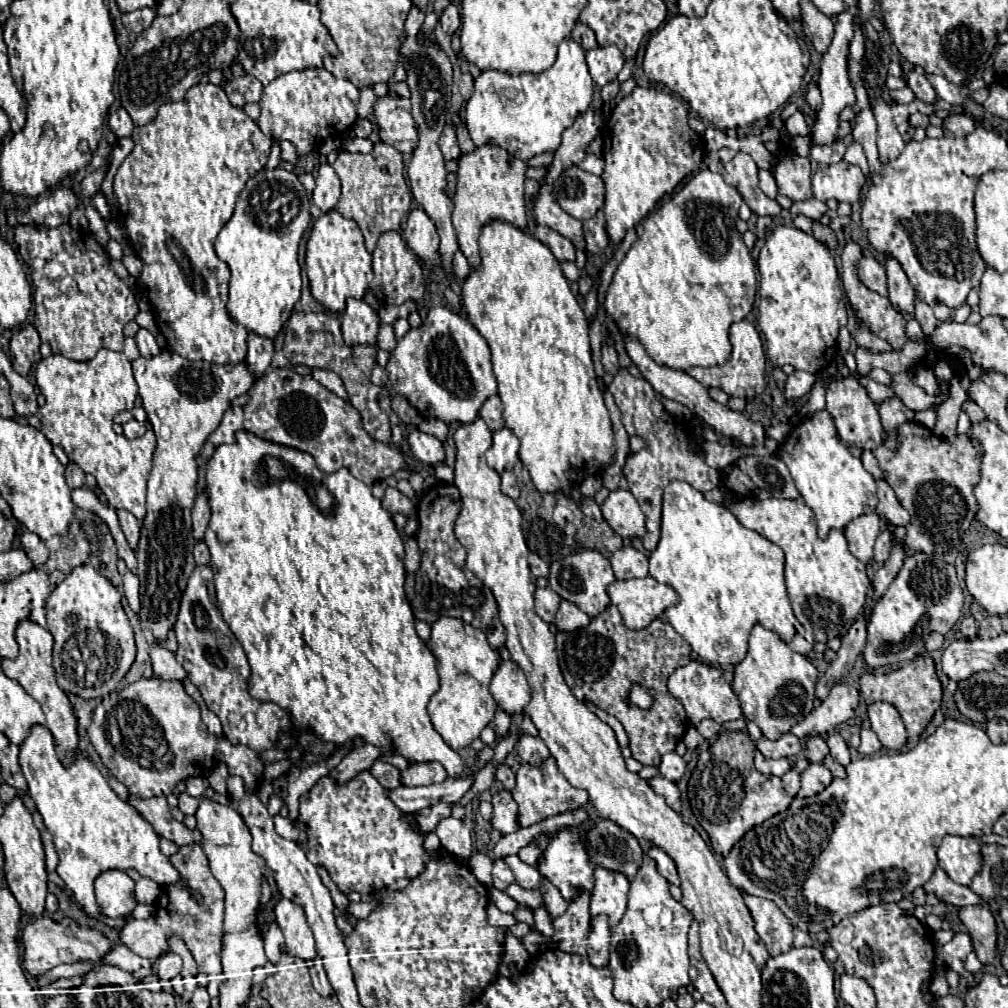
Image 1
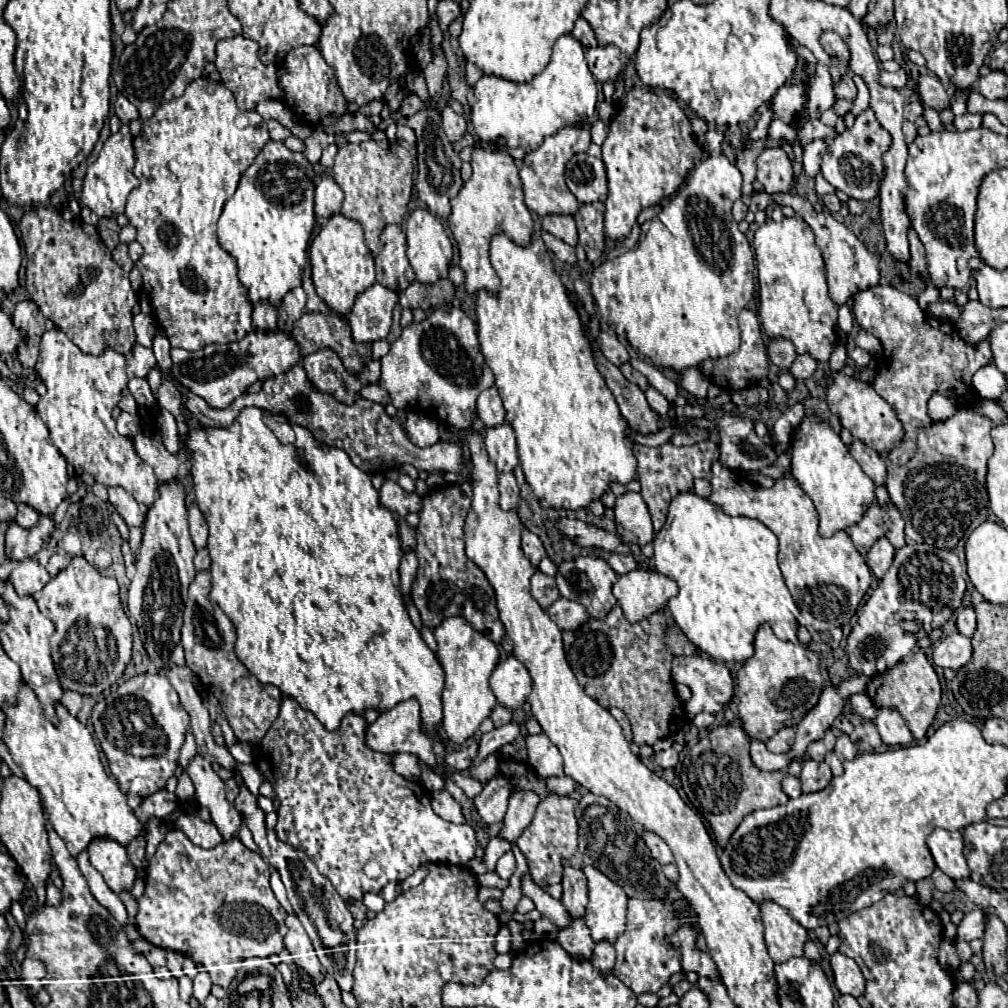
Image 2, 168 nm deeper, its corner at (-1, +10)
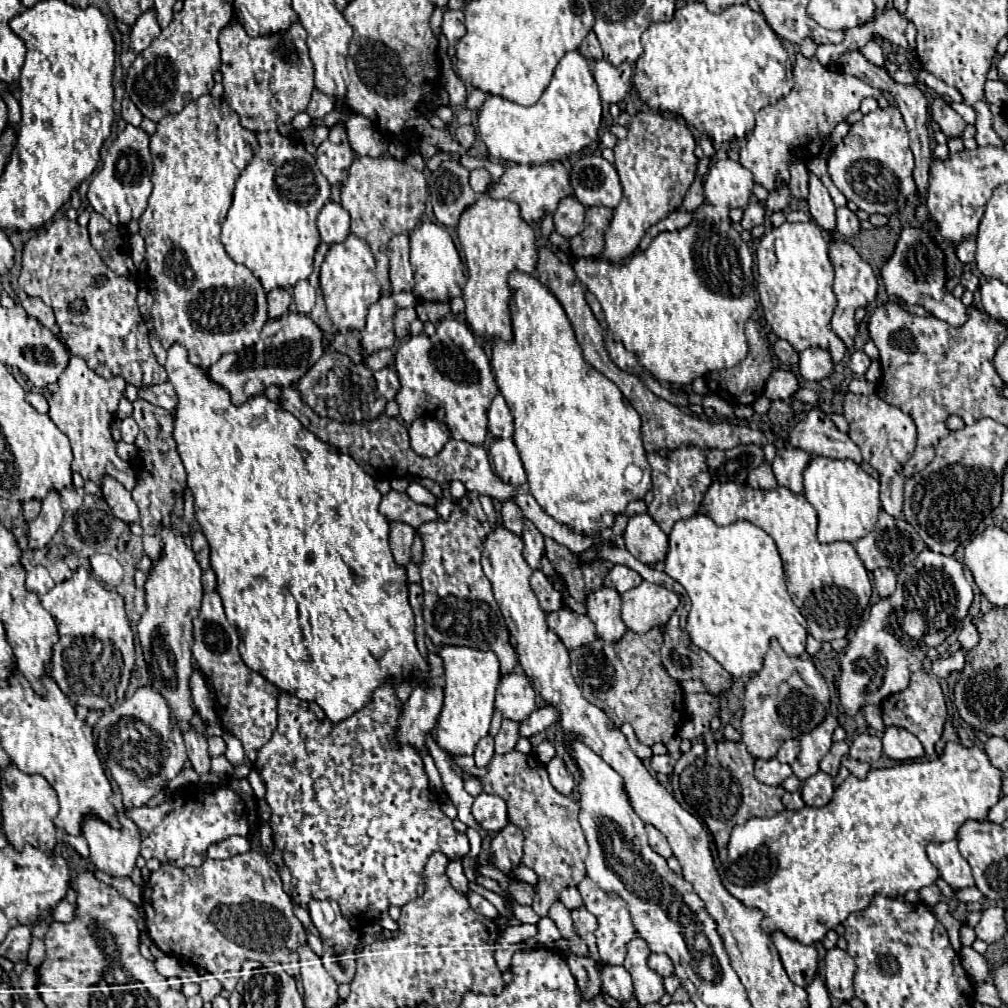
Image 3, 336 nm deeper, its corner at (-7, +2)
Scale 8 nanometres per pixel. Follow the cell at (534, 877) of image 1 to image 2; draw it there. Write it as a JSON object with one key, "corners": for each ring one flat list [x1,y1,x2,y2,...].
{"corners":[[525,873,525,875,521,877,521,891,523,891,523,895,527,895,527,897,535,903,537,911,539,911,543,917,551,919,557,927,569,925,569,913,567,913,567,909,563,907,563,903,557,901,557,899,553,899,551,895,547,895,541,887,537,887,537,883,533,883,533,879,531,879,529,873]]}

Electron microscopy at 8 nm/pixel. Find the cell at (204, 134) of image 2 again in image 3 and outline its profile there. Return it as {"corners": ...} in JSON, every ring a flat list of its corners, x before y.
{"corners":[[203,95,185,105,183,111,167,115,157,123,155,135,151,135,153,155,153,193,149,207,139,217,141,237,147,245,147,269,155,283,155,303,151,319,155,331,165,349,173,343,183,345,189,351,189,361,199,367,211,367,225,353,239,353,257,343,261,327,267,321,267,293,259,279,245,267,237,265,223,249,219,239,221,223,233,201,233,187,243,167,253,157,255,133,239,125,235,111,217,97]]}

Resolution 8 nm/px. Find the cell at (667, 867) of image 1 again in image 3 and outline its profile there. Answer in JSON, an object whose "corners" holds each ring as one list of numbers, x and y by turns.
{"corners":[[645,825,645,831,647,831,647,837,649,837,649,845,651,845,651,849,653,849,655,853,663,855,665,859,669,859,673,853,671,853,671,847,669,847,665,835,663,835,661,831,657,831,653,825]]}

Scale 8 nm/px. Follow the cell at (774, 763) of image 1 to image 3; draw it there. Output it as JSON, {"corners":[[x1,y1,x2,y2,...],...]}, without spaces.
{"corners":[[757,759,755,763,755,777,765,785,781,785,787,777,791,777,793,771,789,765,779,763,777,759]]}

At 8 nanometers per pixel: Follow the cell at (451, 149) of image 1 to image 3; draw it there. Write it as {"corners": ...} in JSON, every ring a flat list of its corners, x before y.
{"corners":[[461,125,461,127,457,127,455,139,457,139,465,149,469,149,469,147,475,143,475,127,473,127,473,125]]}

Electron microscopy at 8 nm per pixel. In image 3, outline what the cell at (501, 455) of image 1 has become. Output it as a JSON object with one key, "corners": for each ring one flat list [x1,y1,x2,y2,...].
{"corners":[[497,439,491,449,491,459,495,465,495,473,511,485,525,485,527,477,525,477,525,469,519,457,519,451,513,443,513,439]]}

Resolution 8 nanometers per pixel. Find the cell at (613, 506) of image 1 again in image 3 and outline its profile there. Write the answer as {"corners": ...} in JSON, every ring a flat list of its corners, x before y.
{"corners":[[647,513,629,519,623,539,627,551,641,563,655,565,657,561,663,561,667,557,669,539,663,531,659,531,659,525]]}

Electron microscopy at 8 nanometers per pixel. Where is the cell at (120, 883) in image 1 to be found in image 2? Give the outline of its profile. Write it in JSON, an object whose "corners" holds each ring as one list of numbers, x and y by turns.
{"corners":[[93,839,89,845,89,861,103,875,113,893,131,891,137,869,131,865,123,845,111,839]]}

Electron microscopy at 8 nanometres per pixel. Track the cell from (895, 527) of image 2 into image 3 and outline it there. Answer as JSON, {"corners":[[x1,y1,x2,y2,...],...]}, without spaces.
{"corners":[[847,393,843,401,843,415,849,423,849,437,859,445,863,459,869,461,869,465,879,473,881,483,881,505,883,509,899,517,903,507,903,483,905,477,901,475,903,463,913,455,915,451,915,423,911,423,911,417,899,411,897,407,891,407,889,403,883,403,879,395,855,395]]}

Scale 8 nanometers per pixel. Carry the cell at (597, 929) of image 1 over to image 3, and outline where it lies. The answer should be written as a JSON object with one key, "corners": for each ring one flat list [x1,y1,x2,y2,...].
{"corners":[[603,965,601,971,603,989,617,1001,631,1001,633,999,633,981,625,967,611,967]]}

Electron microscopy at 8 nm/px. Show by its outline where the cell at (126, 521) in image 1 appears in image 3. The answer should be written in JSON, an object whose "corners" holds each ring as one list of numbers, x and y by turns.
{"corners":[[103,475,101,491,103,491,103,497,117,519,121,519,125,523,139,521,139,511,135,507,135,501,131,499,131,493,119,481,111,479,109,475]]}

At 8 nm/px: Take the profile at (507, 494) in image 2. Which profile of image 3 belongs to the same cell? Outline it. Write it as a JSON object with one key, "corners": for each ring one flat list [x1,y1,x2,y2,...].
{"corners":[[505,501,503,503,501,517,503,517,503,527,509,529,511,533,515,533,517,537,521,537,521,531,523,531,523,513,521,513,521,509,513,501]]}

